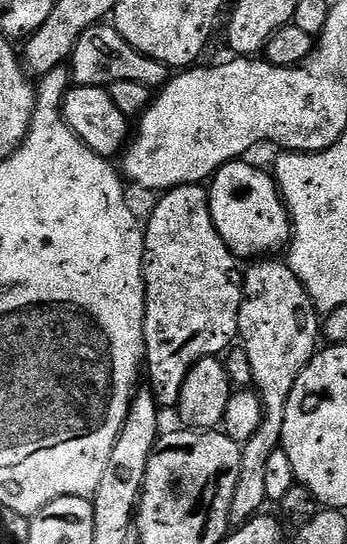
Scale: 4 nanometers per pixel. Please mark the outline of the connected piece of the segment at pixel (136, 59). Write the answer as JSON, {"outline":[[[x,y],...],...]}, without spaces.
{"outline":[[[101,23],[92,25],[78,39],[70,58],[70,77],[76,85],[98,85],[107,87],[122,83],[122,79],[133,83],[142,83],[147,89],[159,90],[170,79],[169,66],[158,63],[142,55],[126,39],[122,39],[115,24]]]}

